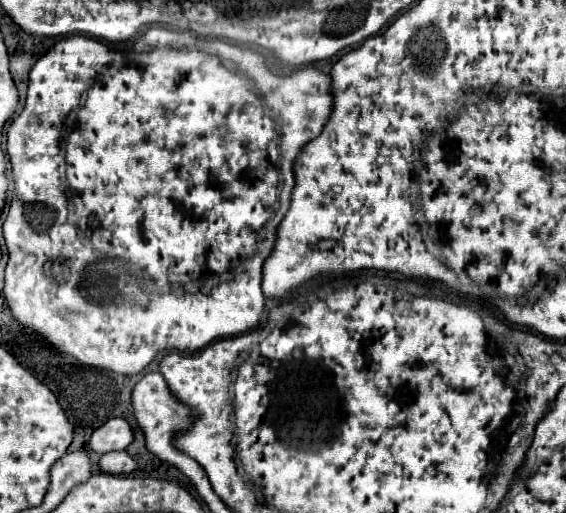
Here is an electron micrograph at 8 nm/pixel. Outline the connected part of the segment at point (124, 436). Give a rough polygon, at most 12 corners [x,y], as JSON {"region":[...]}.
{"region":[[111,418],[89,440],[97,454],[125,450],[133,440],[123,418]]}

